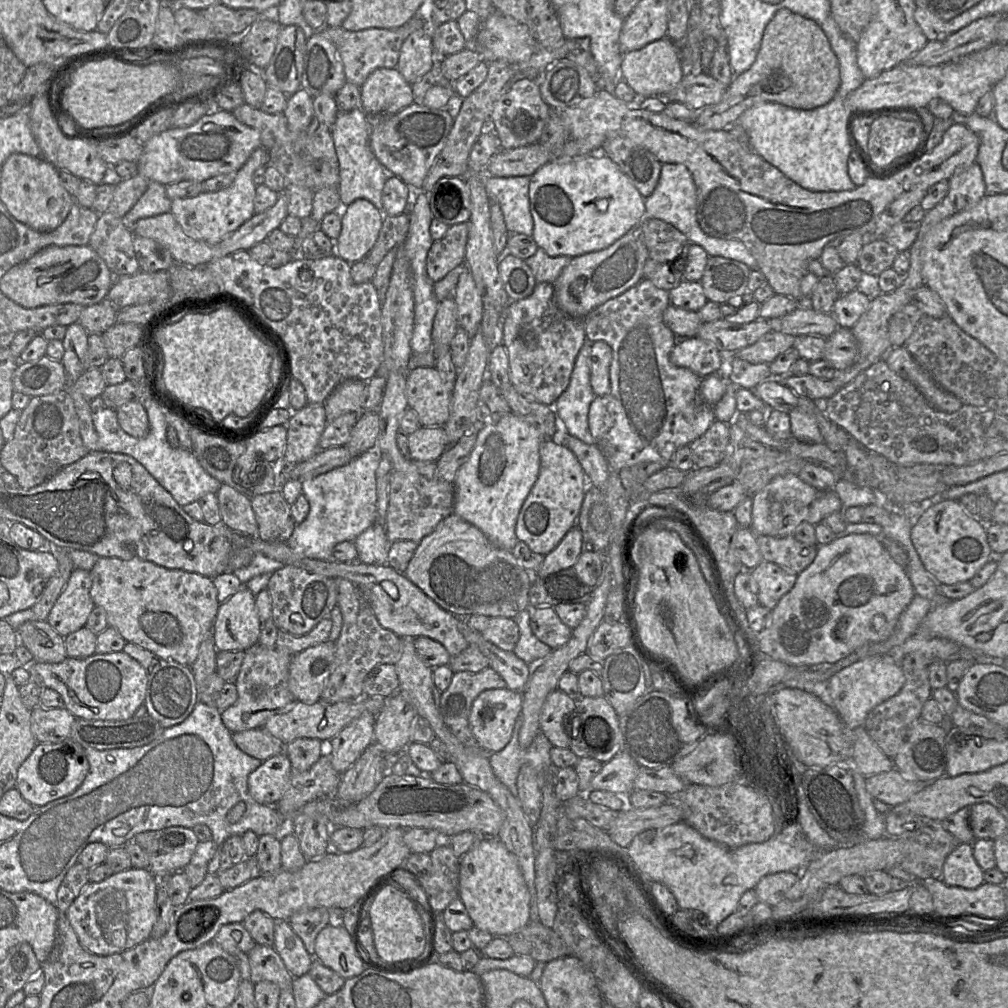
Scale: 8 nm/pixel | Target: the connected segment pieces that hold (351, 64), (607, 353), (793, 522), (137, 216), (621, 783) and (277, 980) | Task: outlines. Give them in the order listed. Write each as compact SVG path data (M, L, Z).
M426 13L414 16L404 25L393 28L368 28L359 31L348 31L341 27L325 26L320 31L336 47L343 63L347 82L360 87L367 77L378 68L396 68L400 49L406 38L414 31L426 27Z
M604 341L593 342L590 353L590 384L595 396L604 396L610 391L609 369L612 349Z
M787 474L773 478L752 495L752 521L749 528L756 535L785 537L793 535L803 522L817 525L833 512L843 510L843 504L834 490L817 489L797 475Z
M150 181L145 193L124 216L124 222L130 227L138 220L153 217L171 211L171 200L166 194L166 186Z
M624 751L603 764L590 783L591 790L607 791L627 797L634 790L640 766Z
M256 944L247 954L250 963L249 980L255 985L269 981L281 990L292 990L294 977L289 973L274 947Z

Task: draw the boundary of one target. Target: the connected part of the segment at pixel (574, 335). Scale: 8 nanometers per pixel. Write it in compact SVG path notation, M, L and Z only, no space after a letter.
M541 282L527 298L510 302L504 310L502 330L511 384L521 394L554 406L569 385L575 360L586 340L583 319L562 312L554 299L553 284Z

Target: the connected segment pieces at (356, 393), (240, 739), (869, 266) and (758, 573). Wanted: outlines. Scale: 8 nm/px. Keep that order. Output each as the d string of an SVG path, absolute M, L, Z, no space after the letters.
M347 379L336 386L323 403L327 422L344 413L361 413L365 400L367 382L361 379Z
M264 728L232 733L232 739L240 750L260 761L285 752L286 745Z
M883 239L867 240L858 255L856 265L862 273L879 276L891 268L899 251Z
M767 561L758 564L751 574L758 585L758 603L770 610L793 588L798 575Z

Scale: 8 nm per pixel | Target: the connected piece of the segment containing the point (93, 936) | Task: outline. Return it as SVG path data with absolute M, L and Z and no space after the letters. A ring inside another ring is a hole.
M129 868L101 882L90 882L65 912L79 942L92 954L108 956L131 949L151 935L156 921L157 879L148 870Z

